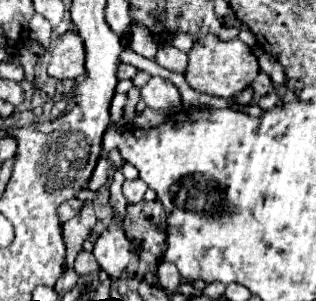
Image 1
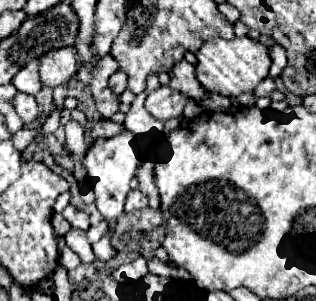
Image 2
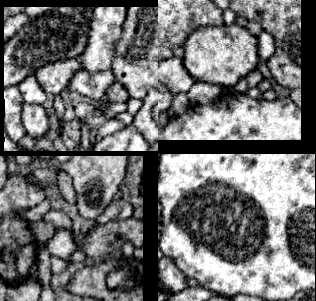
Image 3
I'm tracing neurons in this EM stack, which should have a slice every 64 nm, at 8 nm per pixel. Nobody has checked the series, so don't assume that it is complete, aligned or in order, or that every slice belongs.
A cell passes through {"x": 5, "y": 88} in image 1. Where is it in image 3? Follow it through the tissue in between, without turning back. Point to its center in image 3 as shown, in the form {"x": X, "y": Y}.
{"x": 37, "y": 124}

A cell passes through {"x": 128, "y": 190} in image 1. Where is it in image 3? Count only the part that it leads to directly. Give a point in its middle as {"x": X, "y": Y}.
{"x": 119, "y": 211}

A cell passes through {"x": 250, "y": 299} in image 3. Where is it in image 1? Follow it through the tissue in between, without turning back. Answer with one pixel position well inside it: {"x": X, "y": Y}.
{"x": 235, "y": 293}

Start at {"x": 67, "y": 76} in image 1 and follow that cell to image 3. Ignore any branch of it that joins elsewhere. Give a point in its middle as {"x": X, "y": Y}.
{"x": 53, "y": 79}

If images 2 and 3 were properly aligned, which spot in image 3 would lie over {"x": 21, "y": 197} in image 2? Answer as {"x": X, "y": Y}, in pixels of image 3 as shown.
{"x": 6, "y": 202}

